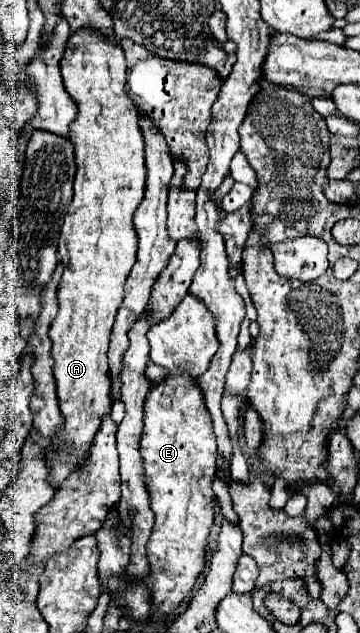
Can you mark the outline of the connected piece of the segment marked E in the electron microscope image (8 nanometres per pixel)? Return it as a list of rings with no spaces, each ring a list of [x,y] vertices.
[[[167,375],[163,381],[155,381],[153,391],[147,393],[143,411],[145,427],[141,437],[141,457],[145,463],[145,485],[151,495],[151,509],[155,513],[155,525],[147,545],[151,591],[159,611],[169,615],[193,589],[205,567],[205,545],[213,525],[215,495],[211,491],[211,483],[215,477],[217,443],[213,439],[213,423],[209,419],[209,411],[205,411],[205,401],[201,399],[201,387],[197,387],[197,379],[189,379],[189,375]]]

